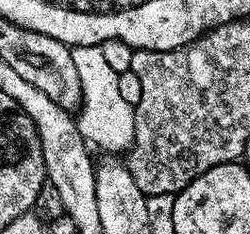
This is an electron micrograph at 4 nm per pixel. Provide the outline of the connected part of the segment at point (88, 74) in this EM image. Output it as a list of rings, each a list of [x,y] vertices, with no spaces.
[[[100,46],[74,47],[72,53],[81,86],[81,104],[76,116],[79,133],[94,148],[102,147],[105,150],[102,152],[128,152],[135,133],[135,108],[127,105],[127,101],[123,101],[123,96],[119,93],[119,75],[115,73],[115,69],[111,69],[111,65],[107,65]]]

